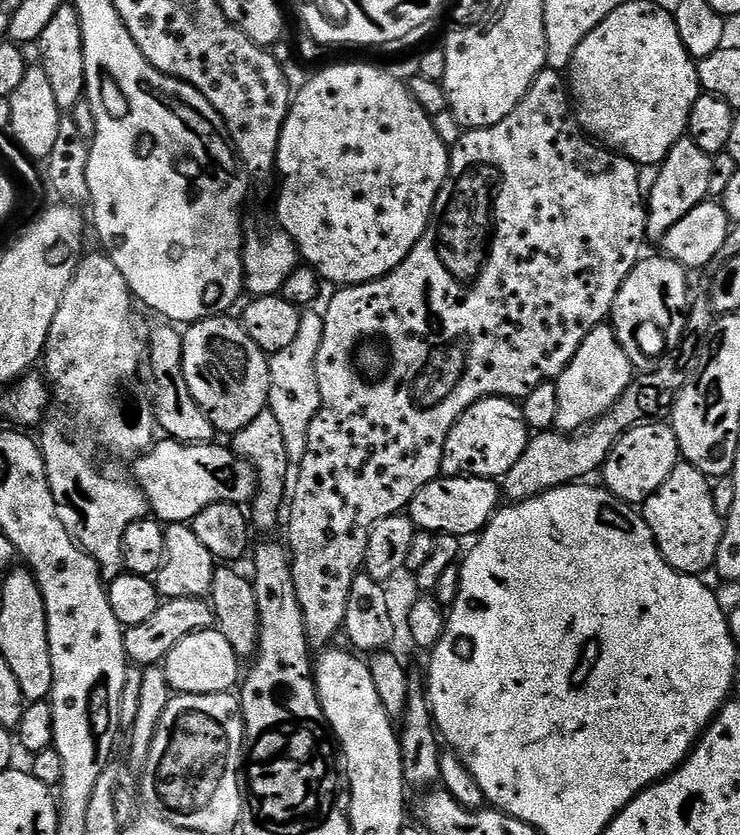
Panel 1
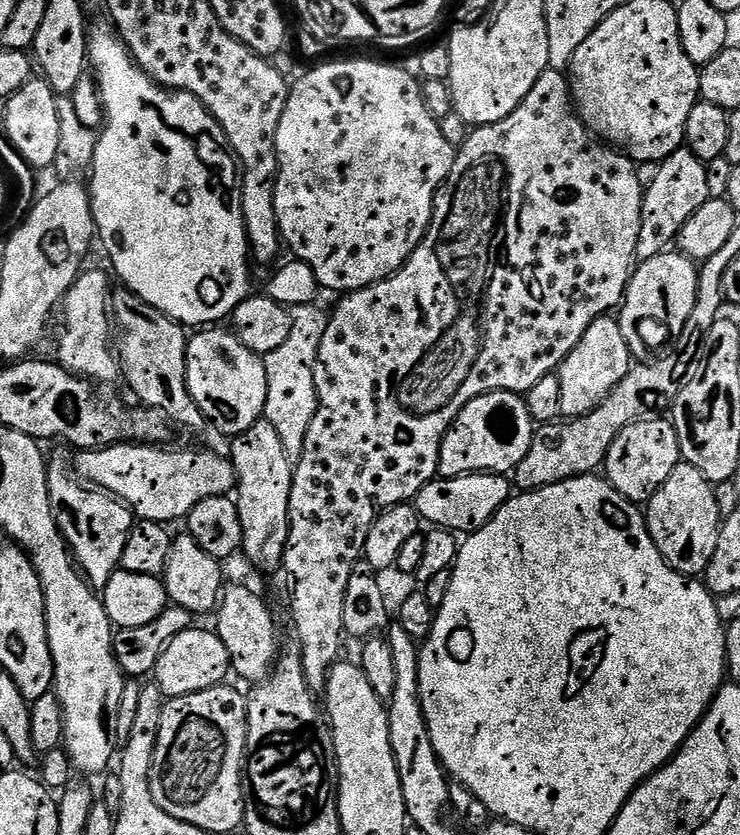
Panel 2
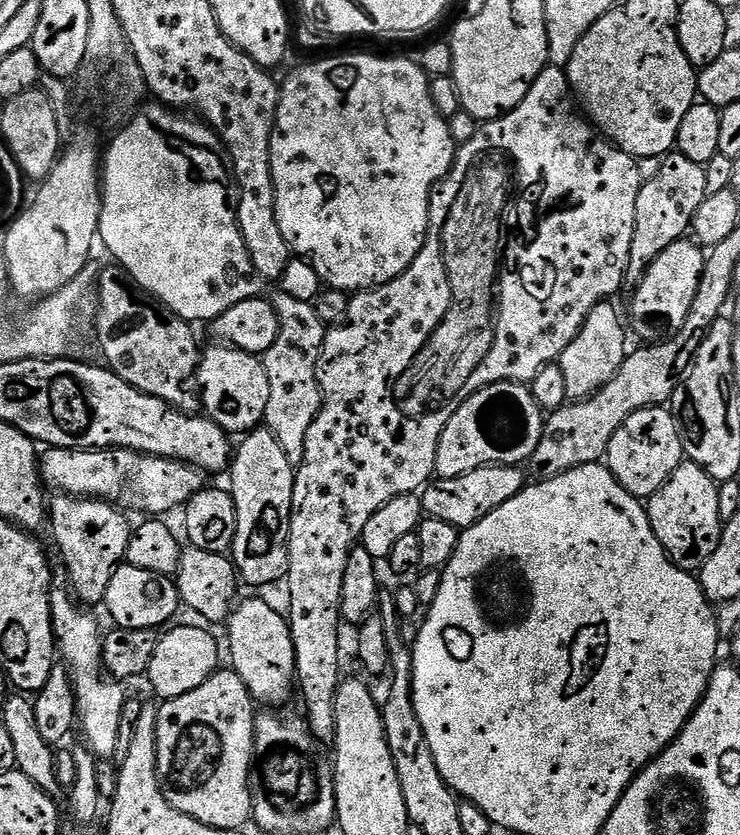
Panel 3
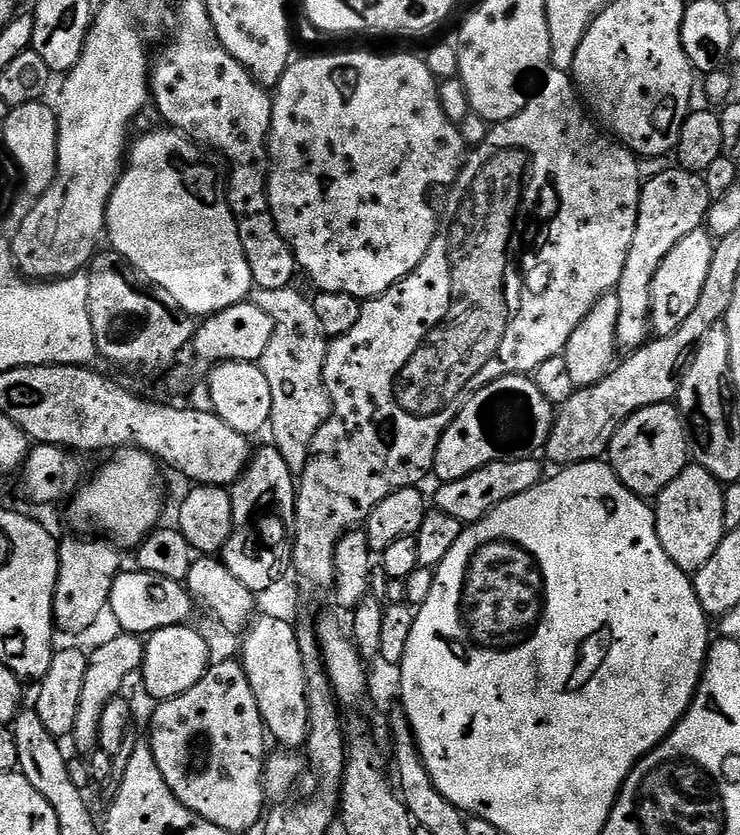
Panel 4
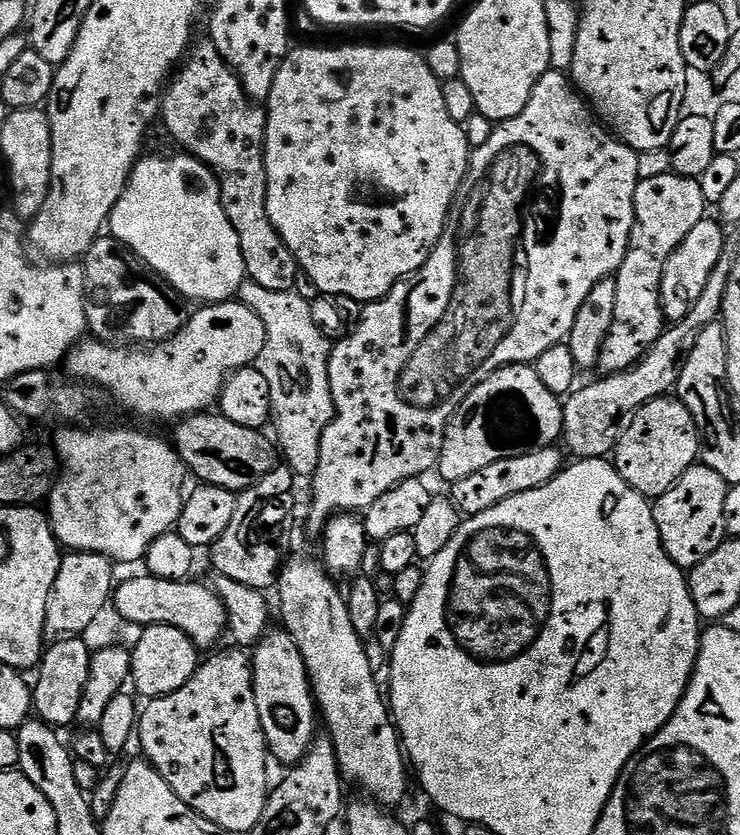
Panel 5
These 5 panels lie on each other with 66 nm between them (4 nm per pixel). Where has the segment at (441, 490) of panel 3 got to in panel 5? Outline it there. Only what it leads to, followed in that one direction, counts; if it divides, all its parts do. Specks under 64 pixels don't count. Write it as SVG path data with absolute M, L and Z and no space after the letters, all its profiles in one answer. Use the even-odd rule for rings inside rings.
M553 446L530 450L530 454L518 454L518 458L502 458L475 474L455 481L451 485L451 502L465 517L482 514L482 510L490 510L490 506L498 506L498 502L514 498L514 494L526 494L526 490L534 490L550 482L565 467L566 459L563 455L565 453L559 447Z

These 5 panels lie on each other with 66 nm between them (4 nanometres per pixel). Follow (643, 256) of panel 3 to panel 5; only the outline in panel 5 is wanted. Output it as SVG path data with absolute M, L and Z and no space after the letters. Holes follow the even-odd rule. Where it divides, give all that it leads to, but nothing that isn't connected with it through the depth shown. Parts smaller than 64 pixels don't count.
M670 171L658 174L658 178L641 180L636 188L632 237L626 258L614 277L618 299L614 301L614 322L610 322L610 330L600 351L598 368L601 373L625 372L627 368L634 367L666 331L660 301L664 267L686 234L690 234L690 230L705 219L704 208L706 201L700 181L691 176L678 176Z

